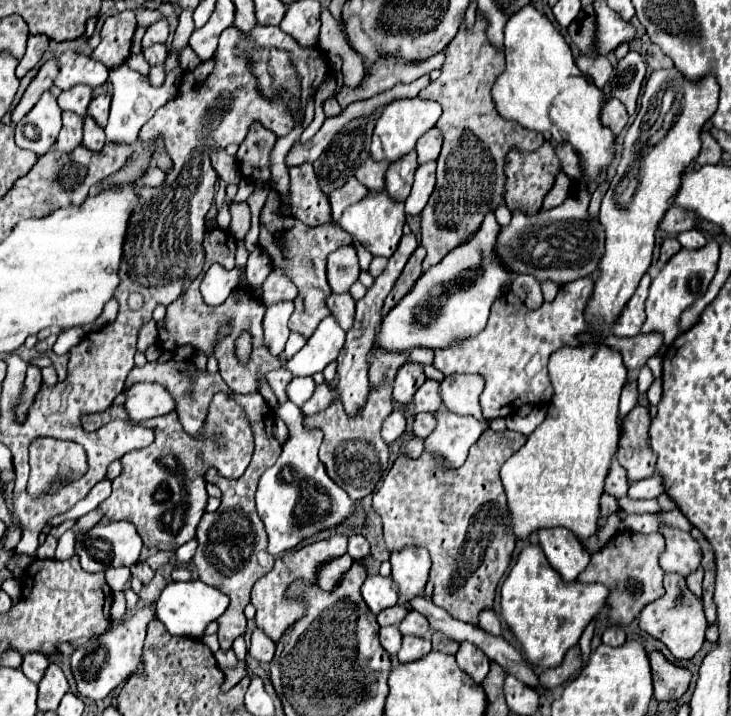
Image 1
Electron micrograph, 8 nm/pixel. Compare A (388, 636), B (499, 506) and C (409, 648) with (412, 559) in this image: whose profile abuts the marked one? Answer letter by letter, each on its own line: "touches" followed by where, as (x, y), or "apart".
A: apart
B: touches (423, 548)
C: apart

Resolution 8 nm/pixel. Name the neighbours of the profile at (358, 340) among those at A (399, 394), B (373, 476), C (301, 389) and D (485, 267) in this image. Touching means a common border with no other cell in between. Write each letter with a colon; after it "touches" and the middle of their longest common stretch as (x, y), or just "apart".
A: apart
B: touches (342, 405)
C: touches (310, 397)
D: touches (377, 332)

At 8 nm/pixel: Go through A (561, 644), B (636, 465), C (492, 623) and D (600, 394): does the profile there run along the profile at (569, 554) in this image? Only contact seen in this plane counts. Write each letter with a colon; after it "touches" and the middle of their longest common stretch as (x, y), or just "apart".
A: touches (552, 565)
B: apart
C: apart
D: touches (562, 527)

